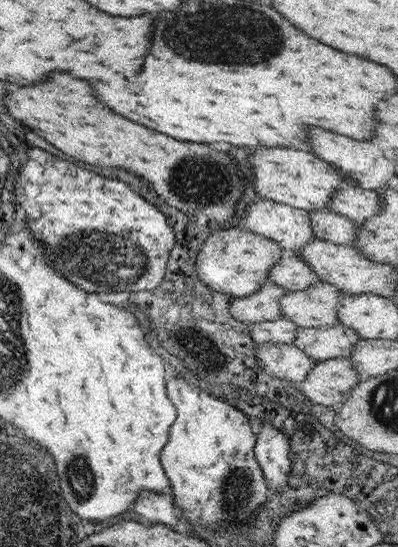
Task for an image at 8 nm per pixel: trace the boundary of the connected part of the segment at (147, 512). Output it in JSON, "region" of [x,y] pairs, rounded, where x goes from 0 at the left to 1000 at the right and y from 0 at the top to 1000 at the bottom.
{"region":[[[354,896],[344,899],[334,934],[359,941],[364,949],[384,958],[410,958],[440,969],[445,947],[435,943],[437,912],[417,903],[382,899],[379,896]]]}

